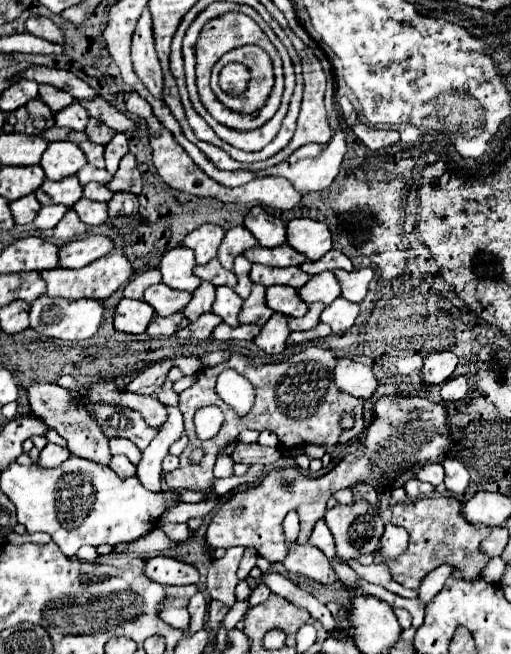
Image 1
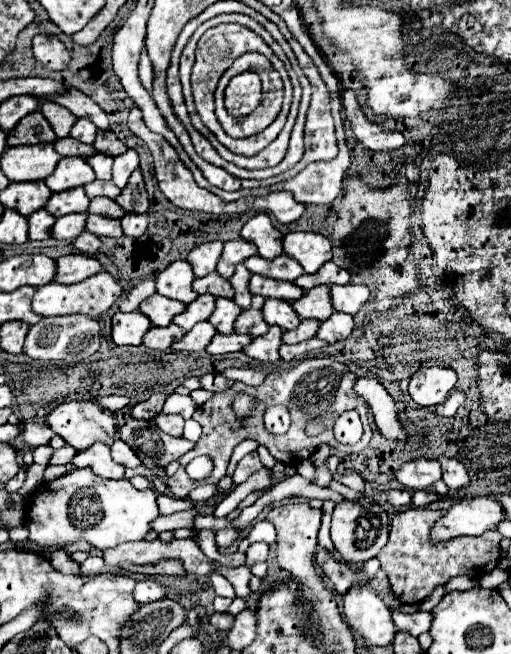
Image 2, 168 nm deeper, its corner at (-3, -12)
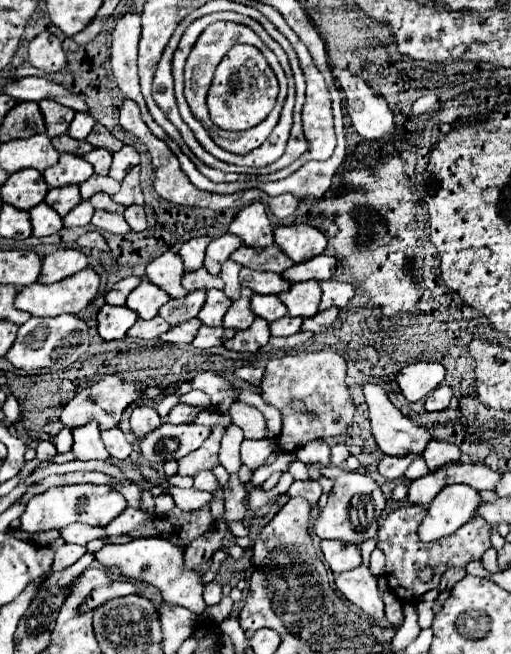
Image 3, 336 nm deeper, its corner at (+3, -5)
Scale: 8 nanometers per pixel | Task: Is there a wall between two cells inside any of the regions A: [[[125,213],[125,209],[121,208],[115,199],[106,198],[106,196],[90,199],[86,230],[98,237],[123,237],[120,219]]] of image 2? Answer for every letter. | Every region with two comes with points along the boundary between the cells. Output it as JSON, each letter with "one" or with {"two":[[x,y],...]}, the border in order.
{"A":{"two":[[89,214],[97,213],[119,219]]}}

